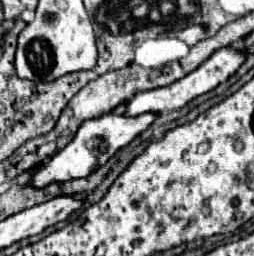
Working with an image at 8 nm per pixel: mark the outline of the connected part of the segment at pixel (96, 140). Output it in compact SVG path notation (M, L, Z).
M108 113L90 121L84 121L80 131L74 135L72 143L68 143L64 149L60 149L56 155L52 155L44 169L38 171L32 177L32 185L34 187L46 187L48 183L54 181L68 181L68 179L78 179L78 177L86 177L92 171L96 171L100 165L104 165L118 149L126 147L130 141L134 141L142 131L146 131L152 121L156 119L156 113L144 113L144 115L116 115L116 113Z

